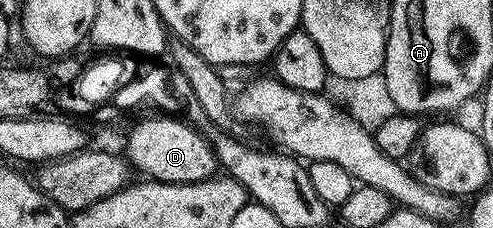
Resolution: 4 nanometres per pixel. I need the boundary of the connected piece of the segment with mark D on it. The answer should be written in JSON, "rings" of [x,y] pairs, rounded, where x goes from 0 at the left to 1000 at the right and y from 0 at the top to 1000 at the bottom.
{"rings":[[[316,496],[316,518],[290,518],[258,588],[254,689],[268,732],[284,746],[284,768],[318,798],[406,798],[438,776],[440,706],[436,654],[424,605],[410,588],[387,535],[363,509]]]}

